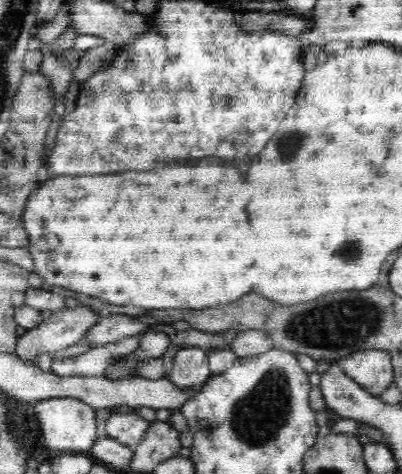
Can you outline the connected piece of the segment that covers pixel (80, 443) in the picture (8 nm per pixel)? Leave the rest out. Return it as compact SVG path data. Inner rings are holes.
M55 397L35 403L35 419L41 426L41 443L49 451L81 453L95 445L97 441L96 409L72 397Z

